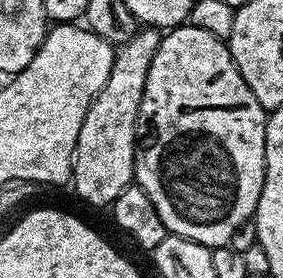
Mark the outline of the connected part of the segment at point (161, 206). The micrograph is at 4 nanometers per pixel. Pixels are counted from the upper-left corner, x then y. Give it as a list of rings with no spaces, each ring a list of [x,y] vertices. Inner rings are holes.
[[[190,23],[177,25],[176,28],[167,30],[161,36],[158,51],[154,51],[154,63],[150,63],[150,75],[146,75],[146,91],[142,91],[142,103],[136,120],[137,143],[134,181],[135,184],[142,187],[142,191],[146,191],[146,195],[150,195],[150,203],[154,203],[154,211],[158,211],[158,215],[169,234],[185,237],[194,243],[202,243],[213,250],[227,246],[234,231],[238,231],[238,227],[249,224],[253,220],[264,182],[267,126],[266,111],[258,103],[258,99],[254,99],[254,91],[250,91],[246,79],[242,79],[225,38],[210,35],[210,31],[202,31],[202,27],[194,27]]]

